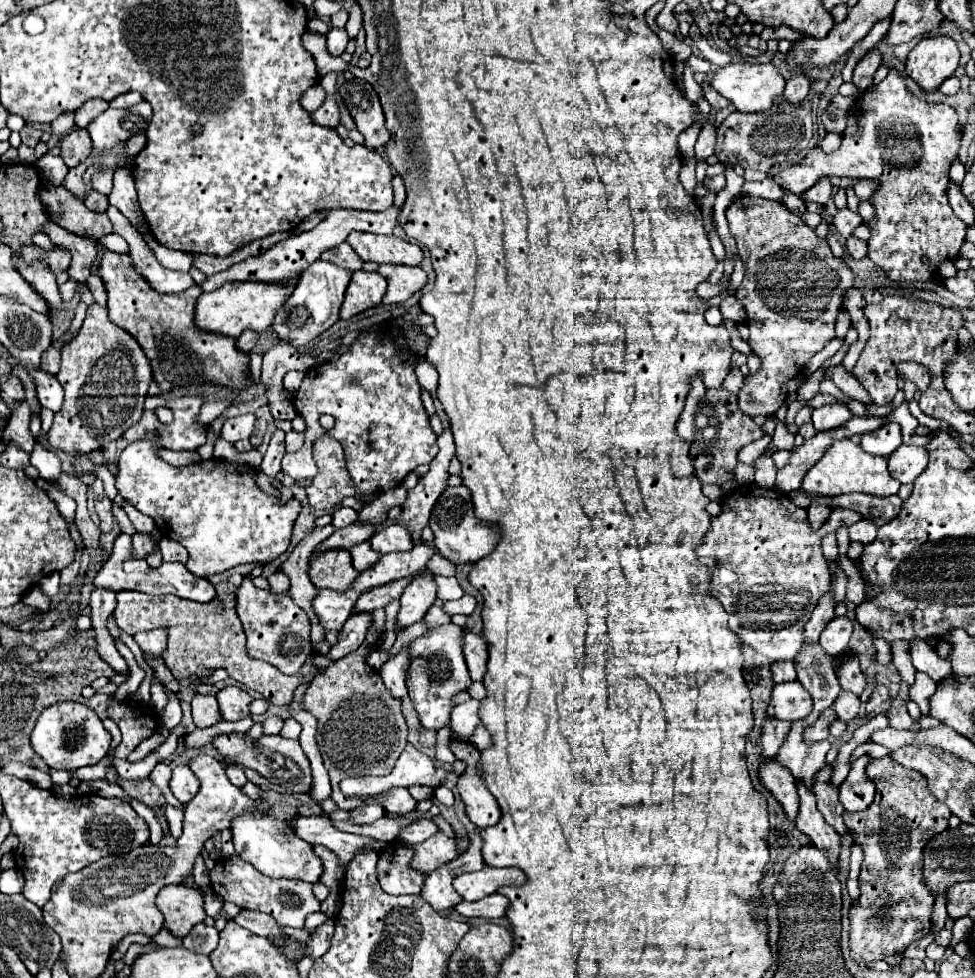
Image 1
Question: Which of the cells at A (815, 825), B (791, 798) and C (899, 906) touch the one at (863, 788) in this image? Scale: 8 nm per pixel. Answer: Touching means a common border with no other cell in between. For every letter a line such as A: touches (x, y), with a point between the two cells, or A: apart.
A: apart
B: apart
C: touches (873, 784)

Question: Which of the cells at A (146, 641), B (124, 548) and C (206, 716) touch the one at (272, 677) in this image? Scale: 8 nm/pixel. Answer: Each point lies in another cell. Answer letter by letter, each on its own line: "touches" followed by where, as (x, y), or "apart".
A: touches (157, 628)
B: touches (168, 594)
C: apart

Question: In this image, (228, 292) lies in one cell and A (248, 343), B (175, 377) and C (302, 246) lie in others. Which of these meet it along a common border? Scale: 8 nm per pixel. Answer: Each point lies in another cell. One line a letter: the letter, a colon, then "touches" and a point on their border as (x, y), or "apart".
A: touches (249, 328)
B: touches (206, 330)
C: touches (245, 281)

